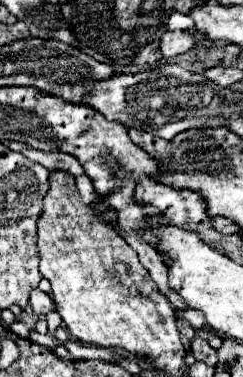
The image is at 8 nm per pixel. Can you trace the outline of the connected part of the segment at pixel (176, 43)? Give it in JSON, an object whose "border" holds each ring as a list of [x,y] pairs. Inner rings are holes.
{"border":[[[182,30],[166,32],[160,40],[160,52],[162,52],[164,58],[188,52],[192,46],[194,46],[194,38],[188,36],[188,32],[182,32]]]}

